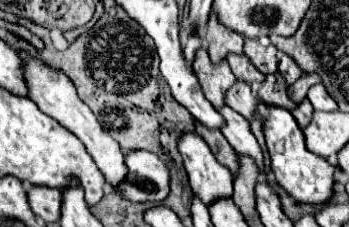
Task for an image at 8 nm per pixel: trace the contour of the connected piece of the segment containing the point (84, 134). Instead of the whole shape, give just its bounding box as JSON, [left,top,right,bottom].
[26,58,128,188]

